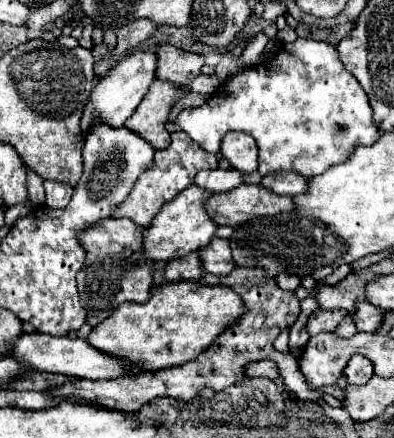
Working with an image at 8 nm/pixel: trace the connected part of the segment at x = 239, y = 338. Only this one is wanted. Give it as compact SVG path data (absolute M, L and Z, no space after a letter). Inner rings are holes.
M234 269L230 275L210 275L204 273L200 277L200 283L204 285L226 285L234 289L242 301L244 301L244 313L240 321L234 321L230 327L226 327L208 349L204 349L196 359L188 361L180 367L170 367L154 373L138 373L138 375L124 375L110 381L90 381L90 379L72 379L66 381L60 387L52 387L46 391L54 399L66 399L66 397L80 397L90 403L98 403L106 409L126 411L126 413L138 413L144 403L156 397L174 397L182 401L190 401L196 397L196 393L204 387L212 387L214 391L222 391L238 381L244 379L244 365L250 361L270 359L280 369L280 377L284 379L285 385L298 395L298 399L318 401L320 391L310 391L306 385L306 379L298 367L297 360L291 353L284 354L274 349L274 339L280 331L290 327L300 315L300 301L292 291L284 291L276 285L274 279L266 277L264 271L242 271ZM256 313L256 319L254 319Z

